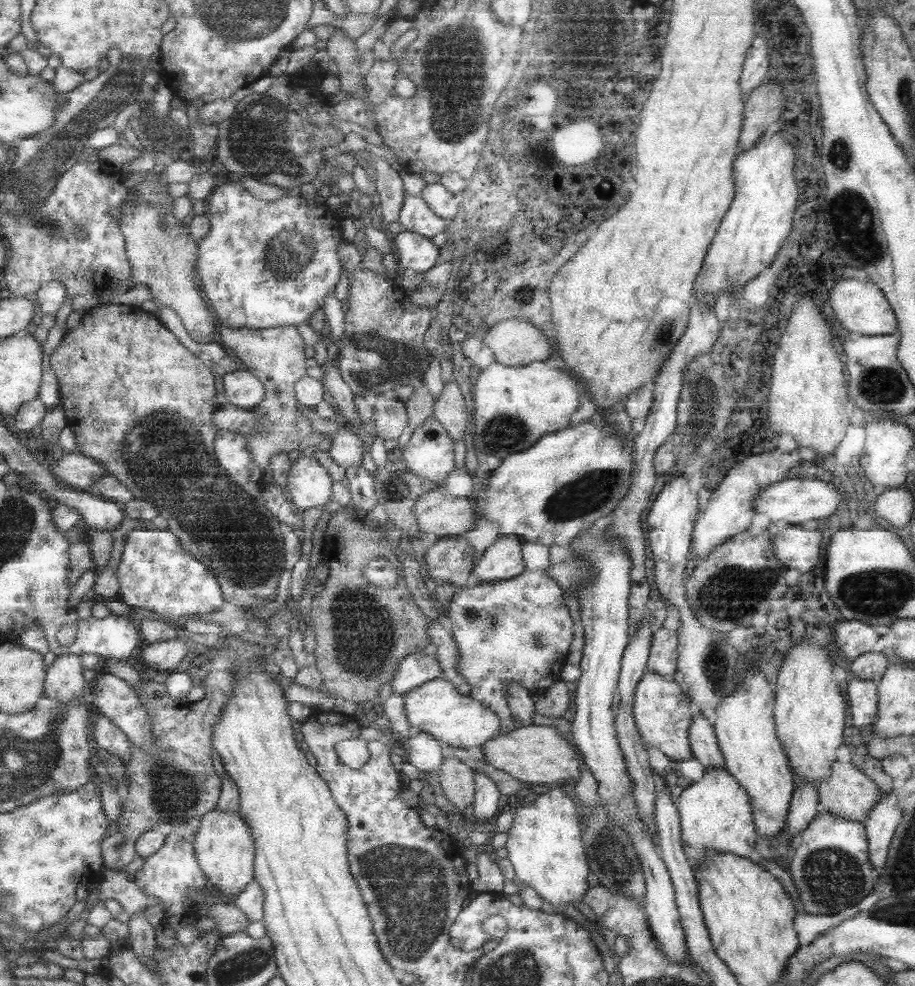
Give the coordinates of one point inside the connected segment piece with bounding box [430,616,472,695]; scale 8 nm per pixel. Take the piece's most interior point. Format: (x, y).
(448, 653)

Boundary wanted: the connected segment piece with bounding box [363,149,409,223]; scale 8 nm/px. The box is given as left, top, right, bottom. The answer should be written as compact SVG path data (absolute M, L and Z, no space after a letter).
M366 149L363 152L368 158L373 160L377 169L377 189L385 221L387 223L399 222L407 195L409 194L401 171L395 170L386 159L379 159Z

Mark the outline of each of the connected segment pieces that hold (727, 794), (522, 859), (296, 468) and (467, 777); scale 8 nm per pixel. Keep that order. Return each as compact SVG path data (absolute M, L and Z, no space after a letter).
M724 766L722 768L708 768L708 770L705 770L704 776L698 782L694 782L687 789L683 790L675 804L679 808L679 824L683 849L694 870L703 861L701 858L706 851L727 852L749 858L757 842L750 798L740 788L740 784L734 780L734 776L728 774Z
M551 786L551 790L538 795L530 804L513 800L511 814L514 816L512 828L506 832L508 860L514 867L516 878L533 888L543 901L552 906L574 906L582 902L588 885L588 858L582 843L581 816L577 810L574 795L563 788Z
M301 455L292 465L287 489L299 512L325 506L333 500L334 478L314 457Z
M453 756L445 760L439 777L448 800L463 813L471 811L477 796L476 771Z

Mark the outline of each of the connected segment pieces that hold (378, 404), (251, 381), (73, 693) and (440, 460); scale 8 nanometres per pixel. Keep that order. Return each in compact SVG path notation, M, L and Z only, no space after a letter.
M386 393L377 396L374 408L376 434L384 440L398 440L409 427L409 410L406 402Z
M246 368L228 374L224 378L223 386L229 402L244 410L254 410L266 398L264 381Z
M77 654L60 655L49 667L45 696L62 702L74 702L84 696L91 682L84 676L82 656Z
M435 414L413 432L401 455L400 466L420 478L441 484L456 469L454 438Z

